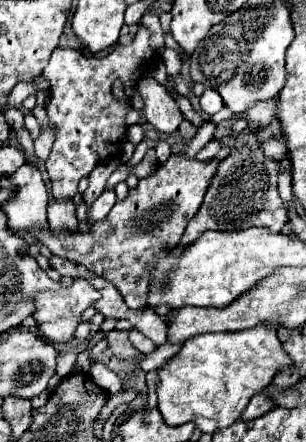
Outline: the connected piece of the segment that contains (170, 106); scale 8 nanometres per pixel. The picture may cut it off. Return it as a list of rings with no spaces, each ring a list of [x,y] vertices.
[[[149,76],[139,80],[137,88],[143,98],[145,120],[159,132],[165,132],[165,134],[175,132],[179,128],[179,124],[185,120],[185,116],[181,114],[179,106],[171,98],[171,94]]]

